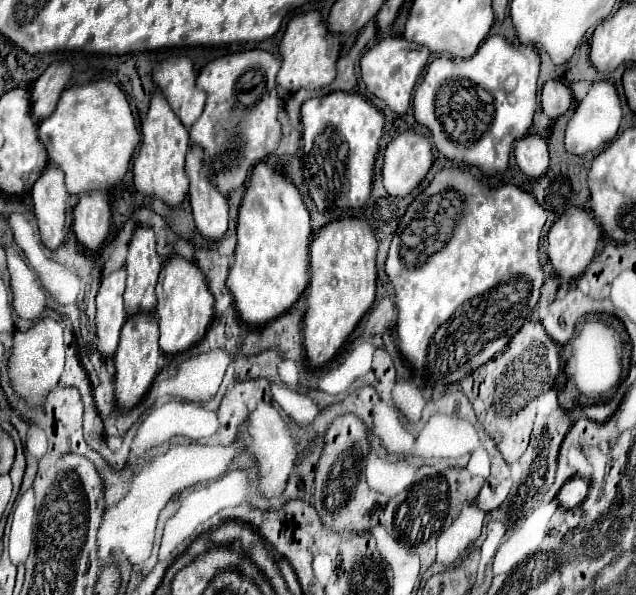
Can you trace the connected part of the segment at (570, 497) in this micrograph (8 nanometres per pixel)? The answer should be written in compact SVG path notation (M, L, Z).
M573 477L563 485L563 489L559 491L557 499L559 499L561 507L571 509L571 507L581 505L585 501L587 493L589 493L589 481L581 479L581 477Z

